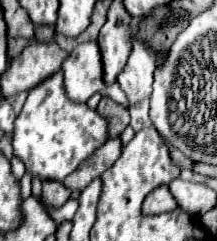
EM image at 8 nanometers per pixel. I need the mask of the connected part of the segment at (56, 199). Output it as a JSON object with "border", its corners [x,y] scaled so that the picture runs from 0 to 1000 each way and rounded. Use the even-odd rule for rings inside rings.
{"border":[[[198,755],[198,838],[226,863],[281,863],[327,817],[327,788],[300,780],[281,755]]]}

